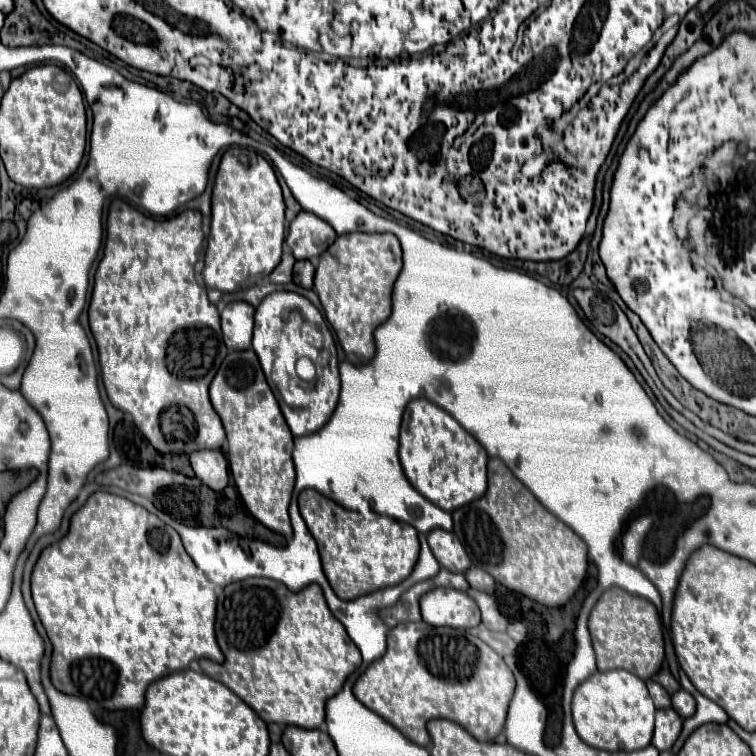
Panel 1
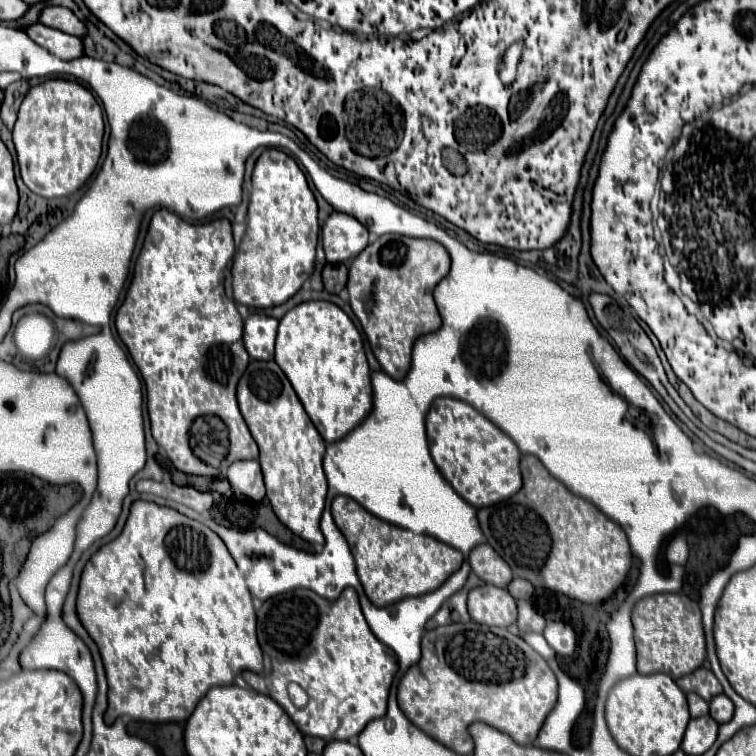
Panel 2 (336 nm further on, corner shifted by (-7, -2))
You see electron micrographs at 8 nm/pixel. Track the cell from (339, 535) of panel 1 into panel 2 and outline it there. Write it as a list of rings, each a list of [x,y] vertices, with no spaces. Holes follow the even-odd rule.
[[[336,497],[332,501],[332,515],[338,529],[350,543],[364,591],[378,607],[438,589],[454,571],[460,569],[464,561],[464,555],[458,549],[430,535],[414,535],[412,531],[386,523],[368,513],[350,497]]]

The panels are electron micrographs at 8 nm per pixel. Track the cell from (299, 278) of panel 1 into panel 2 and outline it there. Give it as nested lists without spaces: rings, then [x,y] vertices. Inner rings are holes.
[[[328,263],[324,267],[322,279],[324,279],[324,289],[326,291],[340,293],[346,287],[346,281],[348,281],[348,267],[344,263],[338,263],[338,265]]]

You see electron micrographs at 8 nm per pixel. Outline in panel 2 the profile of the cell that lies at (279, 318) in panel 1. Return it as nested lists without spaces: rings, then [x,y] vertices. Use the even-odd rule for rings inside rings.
[[[306,301],[290,309],[278,327],[276,337],[276,363],[290,379],[294,391],[298,393],[308,417],[314,427],[320,429],[320,435],[326,443],[340,441],[346,437],[358,423],[362,423],[372,411],[372,383],[370,383],[370,365],[364,351],[364,341],[352,319],[330,301]]]

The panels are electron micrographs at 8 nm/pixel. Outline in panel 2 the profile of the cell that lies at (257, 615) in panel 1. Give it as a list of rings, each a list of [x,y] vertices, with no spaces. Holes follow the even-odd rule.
[[[352,587],[336,601],[328,601],[310,589],[294,589],[268,599],[258,609],[258,641],[272,659],[272,673],[266,677],[244,671],[242,677],[258,693],[270,695],[304,735],[348,741],[372,719],[386,715],[398,661],[374,637]],[[288,683],[298,683],[310,695],[308,707],[294,707],[288,697]]]

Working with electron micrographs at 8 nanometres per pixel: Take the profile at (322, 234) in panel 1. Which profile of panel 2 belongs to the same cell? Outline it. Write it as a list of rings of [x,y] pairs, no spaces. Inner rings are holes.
[[[334,211],[322,227],[322,245],[328,263],[350,261],[368,245],[368,229],[356,217]]]

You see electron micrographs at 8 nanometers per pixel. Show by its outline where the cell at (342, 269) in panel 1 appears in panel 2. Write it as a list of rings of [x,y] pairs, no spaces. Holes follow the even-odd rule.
[[[382,235],[372,241],[350,265],[350,305],[382,369],[404,379],[412,363],[412,347],[418,337],[440,329],[442,319],[434,301],[434,287],[448,275],[450,255],[434,239]]]

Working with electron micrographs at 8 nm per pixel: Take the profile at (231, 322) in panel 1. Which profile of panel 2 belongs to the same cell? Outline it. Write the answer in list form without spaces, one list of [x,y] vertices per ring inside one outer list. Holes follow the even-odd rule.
[[[254,313],[244,321],[244,345],[254,359],[274,359],[274,341],[278,319],[264,313]]]

